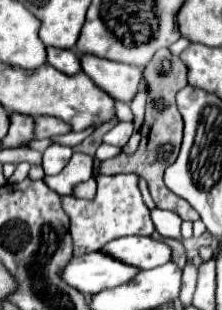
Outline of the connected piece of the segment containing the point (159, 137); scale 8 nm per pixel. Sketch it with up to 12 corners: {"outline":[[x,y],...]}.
{"outline":[[169,48],[145,66],[149,100],[141,144],[99,172],[147,180],[157,208],[199,214],[163,184],[183,136],[175,96],[187,68]]}

